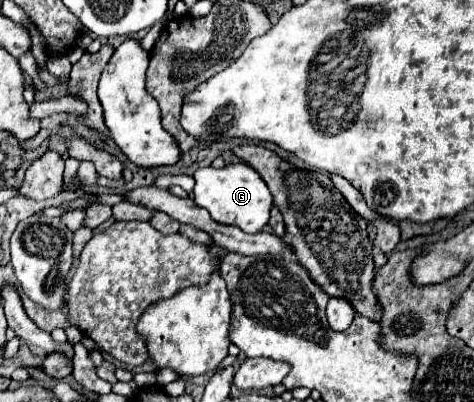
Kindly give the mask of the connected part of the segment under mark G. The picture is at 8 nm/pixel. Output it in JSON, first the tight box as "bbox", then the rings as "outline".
{"bbox":[193,163,273,233],"outline":[[[231,163],[221,169],[209,165],[197,169],[193,173],[195,189],[193,199],[199,207],[207,209],[213,221],[223,225],[237,225],[245,233],[257,233],[269,223],[269,211],[273,207],[273,197],[265,185],[265,181],[257,175],[257,171],[247,163]]]}

